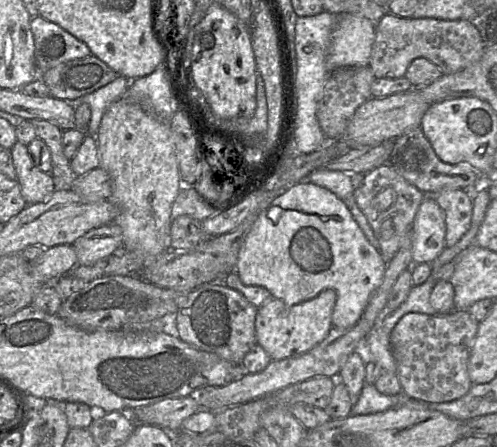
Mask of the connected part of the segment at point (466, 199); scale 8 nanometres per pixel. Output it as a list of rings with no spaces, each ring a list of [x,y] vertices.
[[[443,190],[436,201],[445,213],[445,247],[455,245],[470,229],[473,195],[466,190]]]

